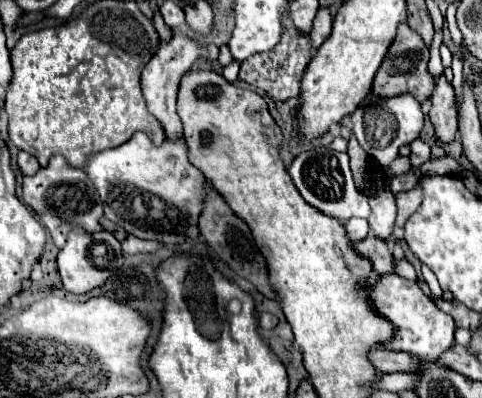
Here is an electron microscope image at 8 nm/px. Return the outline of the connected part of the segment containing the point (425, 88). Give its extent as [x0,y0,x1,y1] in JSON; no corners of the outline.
[372,23,434,103]

